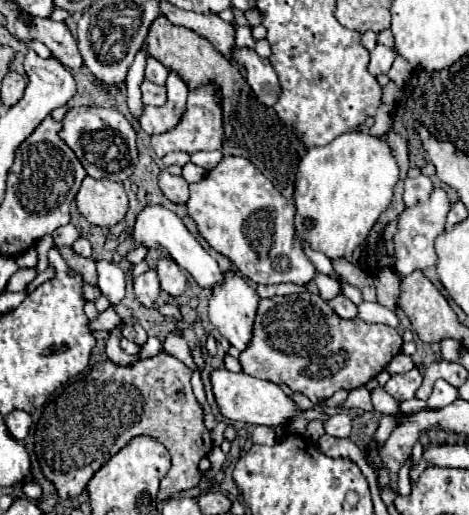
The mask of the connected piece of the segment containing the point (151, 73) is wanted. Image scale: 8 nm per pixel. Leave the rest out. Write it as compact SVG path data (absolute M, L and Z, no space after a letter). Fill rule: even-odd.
M147 57L147 67L145 67L145 79L161 85L161 63L155 57Z

